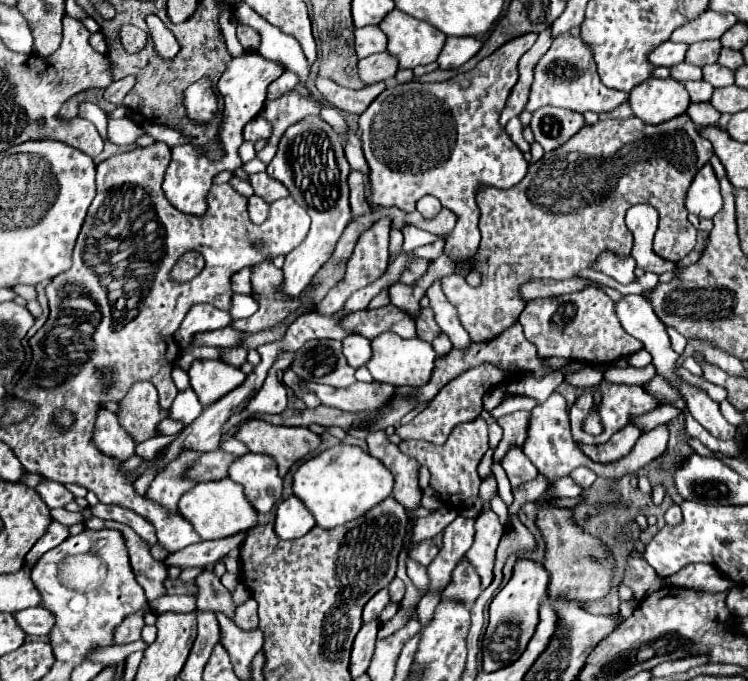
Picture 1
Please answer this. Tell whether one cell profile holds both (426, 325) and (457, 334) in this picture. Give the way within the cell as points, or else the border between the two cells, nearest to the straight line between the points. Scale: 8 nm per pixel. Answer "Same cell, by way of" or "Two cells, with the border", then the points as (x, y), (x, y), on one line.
Two cells, with the border (430, 307), (432, 307), (432, 310), (434, 311), (436, 322), (438, 323), (438, 326), (441, 328), (441, 331)

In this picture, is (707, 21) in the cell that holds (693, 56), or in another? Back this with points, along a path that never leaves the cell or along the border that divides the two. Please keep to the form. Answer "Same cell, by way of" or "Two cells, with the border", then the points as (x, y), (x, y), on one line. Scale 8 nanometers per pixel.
Two cells, with the border (687, 45), (690, 45), (694, 42), (701, 42), (702, 40), (720, 39)

